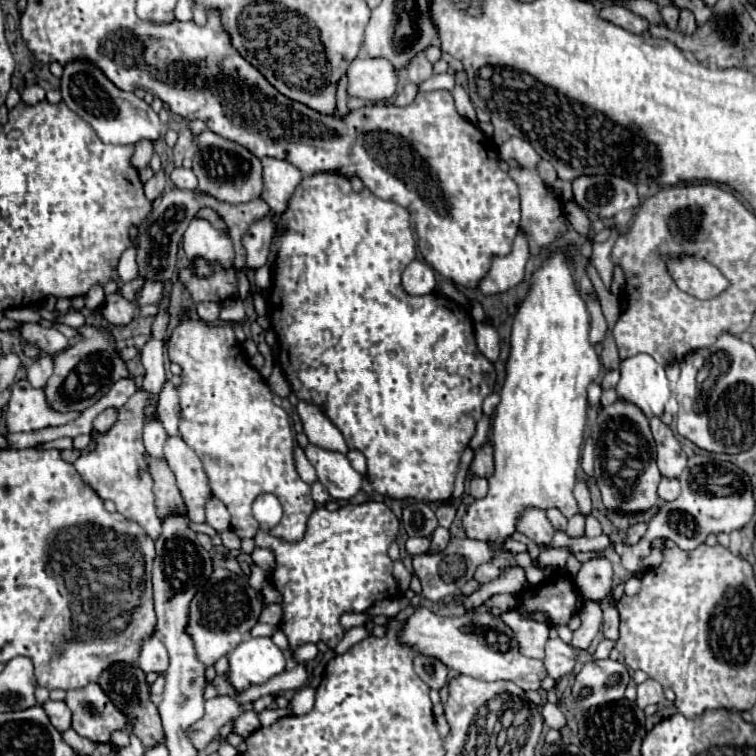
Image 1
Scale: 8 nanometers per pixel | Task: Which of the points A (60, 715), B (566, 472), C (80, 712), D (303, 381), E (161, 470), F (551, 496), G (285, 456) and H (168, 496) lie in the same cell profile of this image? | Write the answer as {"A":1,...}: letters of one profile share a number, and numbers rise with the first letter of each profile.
{"A":1,"B":2,"C":3,"D":4,"E":5,"F":2,"G":6,"H":5}

